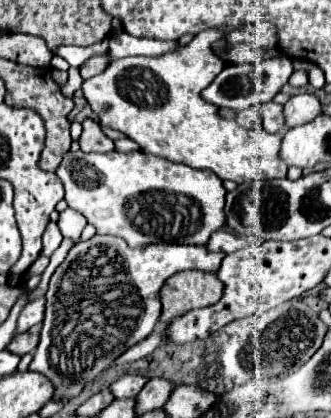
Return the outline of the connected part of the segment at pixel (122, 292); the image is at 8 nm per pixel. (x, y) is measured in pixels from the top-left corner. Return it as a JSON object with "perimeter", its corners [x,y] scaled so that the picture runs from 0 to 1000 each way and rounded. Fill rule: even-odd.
{"perimeter":[[[290,560],[266,579],[236,579],[205,603],[199,622],[169,641],[169,651],[151,665],[151,684],[139,699],[139,751],[133,751],[133,780],[121,799],[121,823],[109,833],[109,847],[91,866],[91,885],[139,895],[163,923],[163,952],[175,957],[211,957],[236,947],[260,914],[284,909],[308,885],[320,885],[356,847],[381,842],[393,828],[441,809],[483,756],[483,689],[502,675],[508,660],[544,651],[598,641],[616,651],[659,651],[671,617],[683,608],[634,603],[622,589],[556,589],[556,584],[447,584],[393,593],[369,569],[332,565],[332,560]],[[290,751],[290,794],[230,794],[236,780],[248,780],[272,756]]]}

